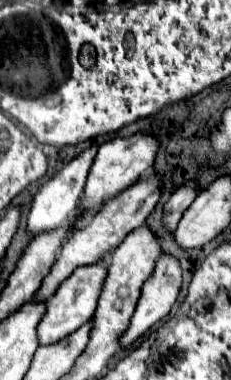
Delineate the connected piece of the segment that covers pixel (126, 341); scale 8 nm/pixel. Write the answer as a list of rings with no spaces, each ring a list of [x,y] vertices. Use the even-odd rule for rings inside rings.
[[[161,255],[157,259],[157,263],[155,263],[155,271],[151,273],[151,277],[141,287],[141,297],[137,301],[137,307],[135,307],[135,313],[131,317],[131,323],[129,323],[127,331],[123,331],[123,335],[119,335],[119,347],[121,349],[129,349],[155,323],[159,323],[163,317],[167,317],[169,311],[171,311],[171,307],[177,301],[179,289],[181,289],[181,267],[179,267],[179,263],[173,257],[169,257],[169,255]]]

